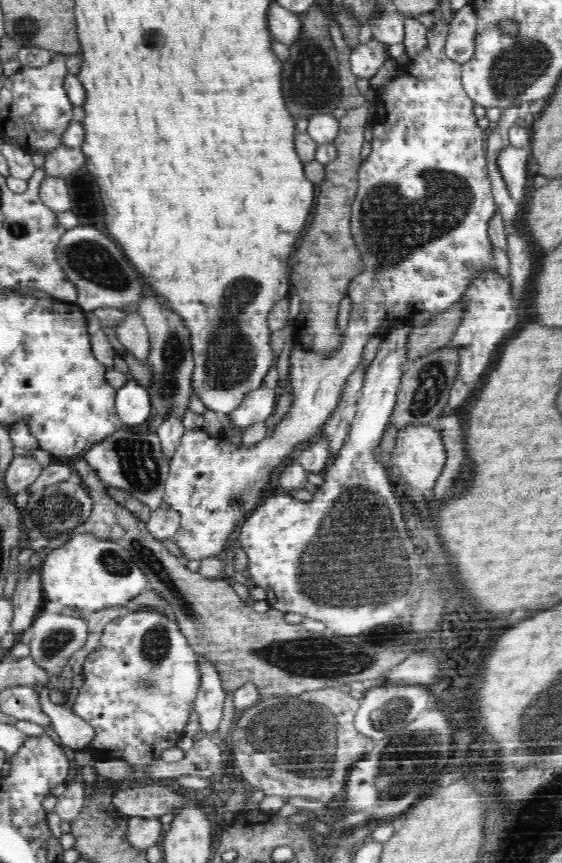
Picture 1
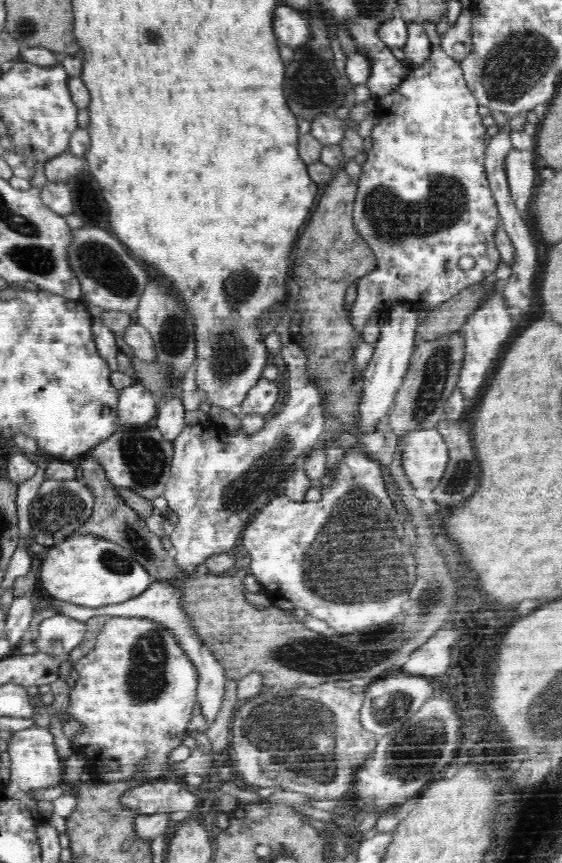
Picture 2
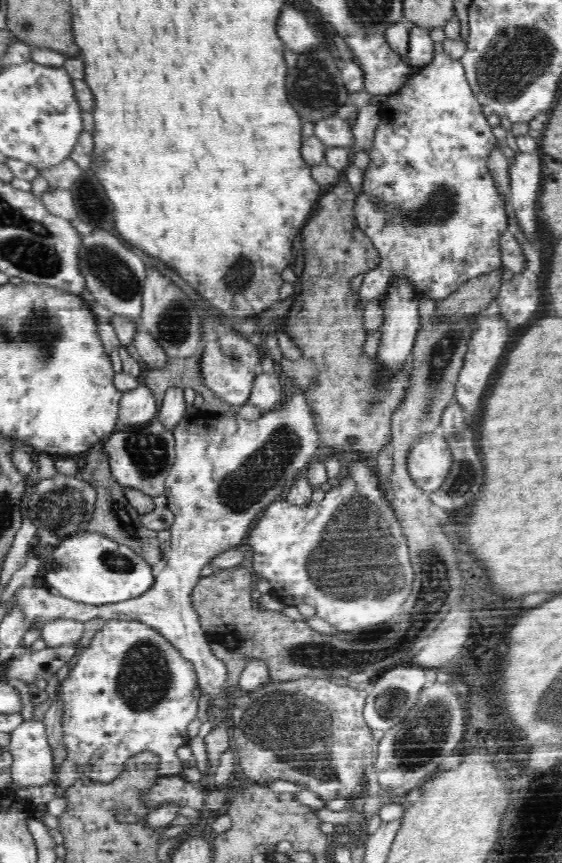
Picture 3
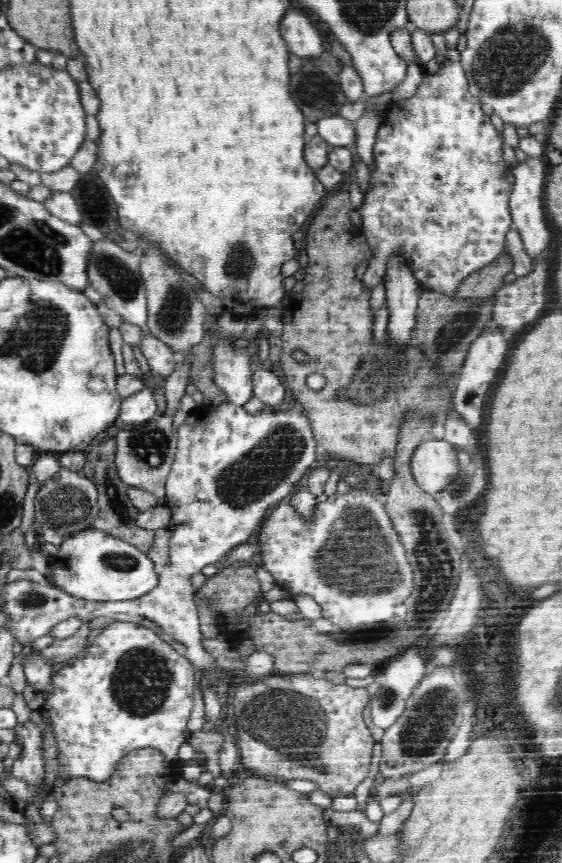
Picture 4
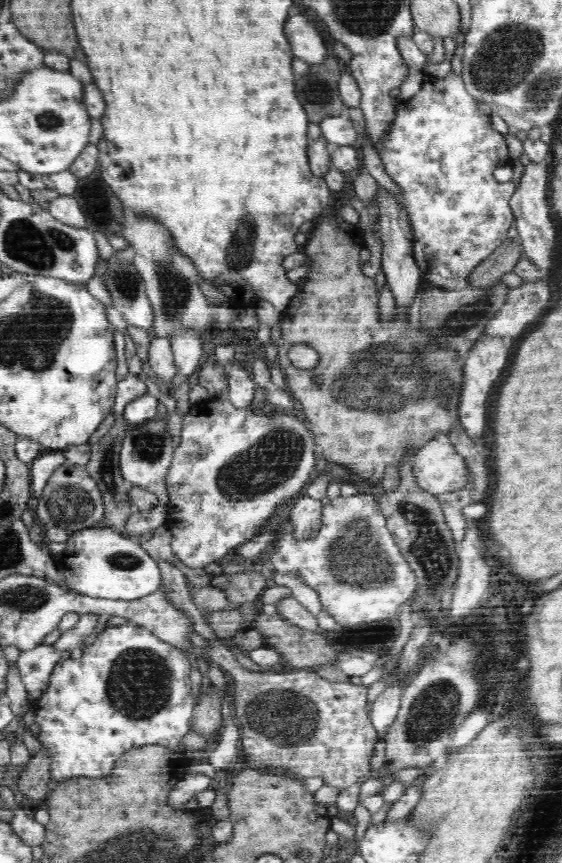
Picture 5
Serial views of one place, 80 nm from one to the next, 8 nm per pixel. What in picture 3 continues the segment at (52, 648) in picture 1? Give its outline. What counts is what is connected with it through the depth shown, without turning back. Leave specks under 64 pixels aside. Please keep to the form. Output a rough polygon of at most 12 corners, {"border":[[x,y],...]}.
{"border":[[69,618],[46,622],[41,635],[47,648],[81,640],[84,623]]}

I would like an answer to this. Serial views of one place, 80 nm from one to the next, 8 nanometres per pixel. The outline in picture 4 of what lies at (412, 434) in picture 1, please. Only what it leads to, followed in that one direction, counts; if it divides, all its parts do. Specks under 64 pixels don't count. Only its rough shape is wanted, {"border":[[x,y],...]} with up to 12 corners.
{"border":[[427,437],[410,461],[428,494],[446,489],[459,473],[455,446]]}

